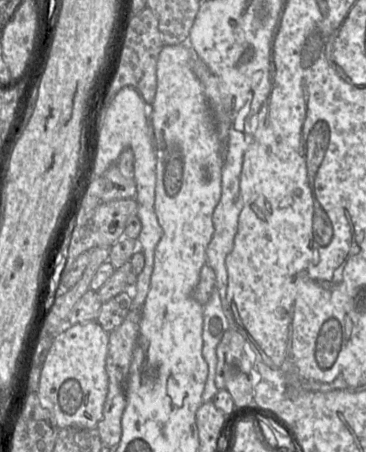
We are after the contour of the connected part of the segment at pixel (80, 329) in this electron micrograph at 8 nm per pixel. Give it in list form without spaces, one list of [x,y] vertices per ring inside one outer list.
[[[97,321],[71,325],[55,336],[42,367],[37,393],[59,429],[97,427],[108,393],[108,344],[109,333]]]

